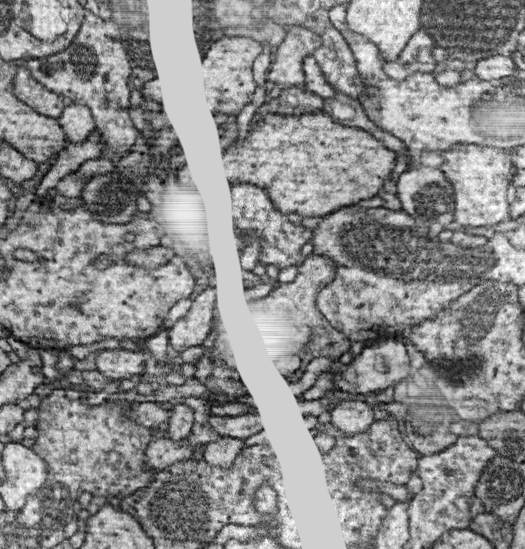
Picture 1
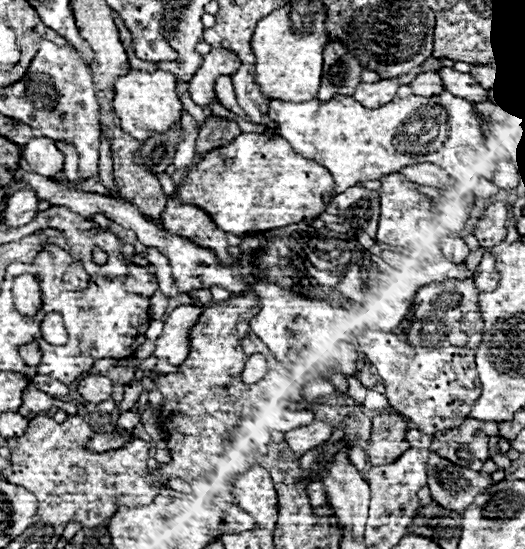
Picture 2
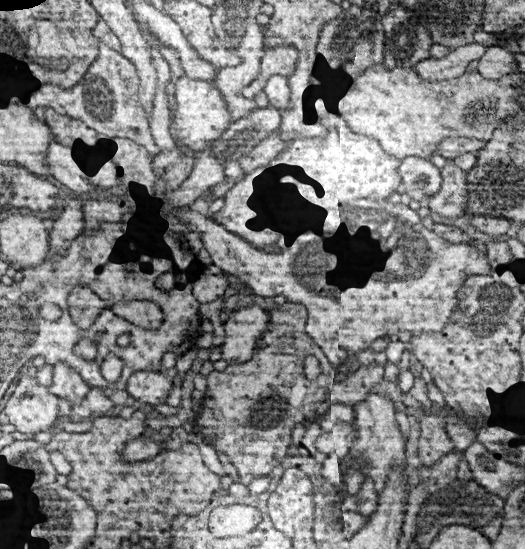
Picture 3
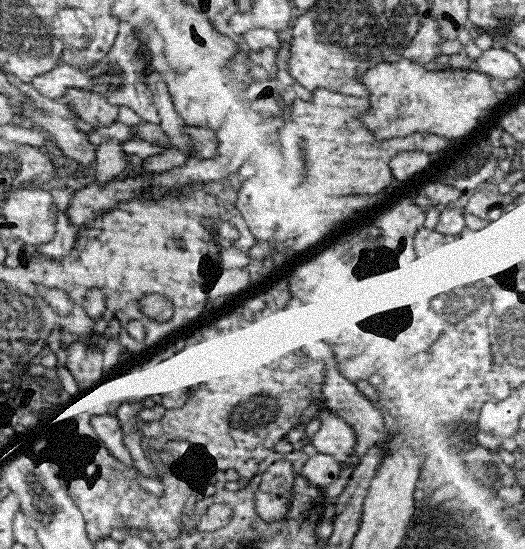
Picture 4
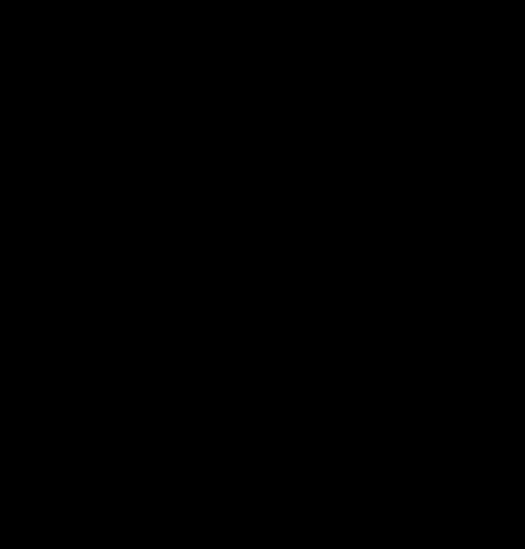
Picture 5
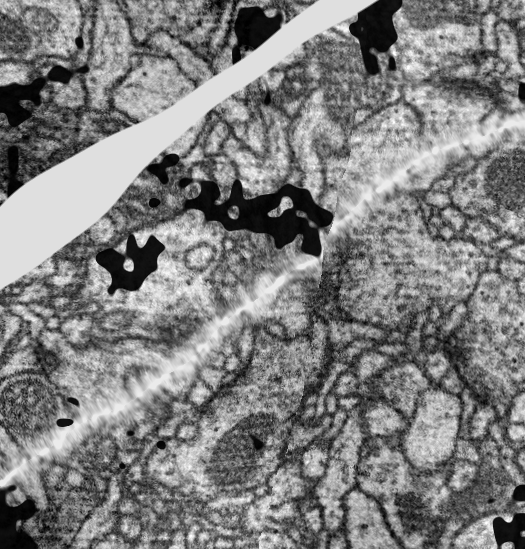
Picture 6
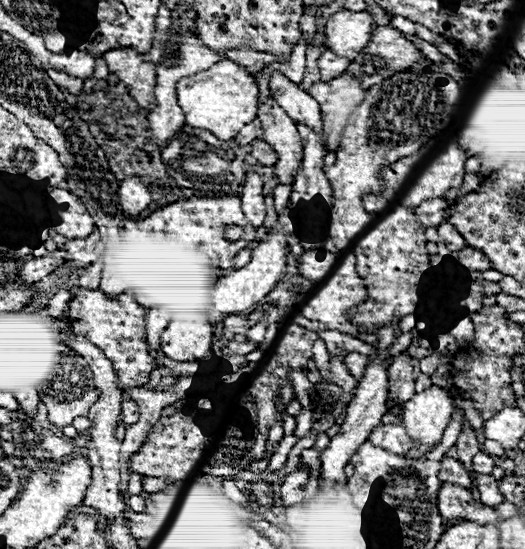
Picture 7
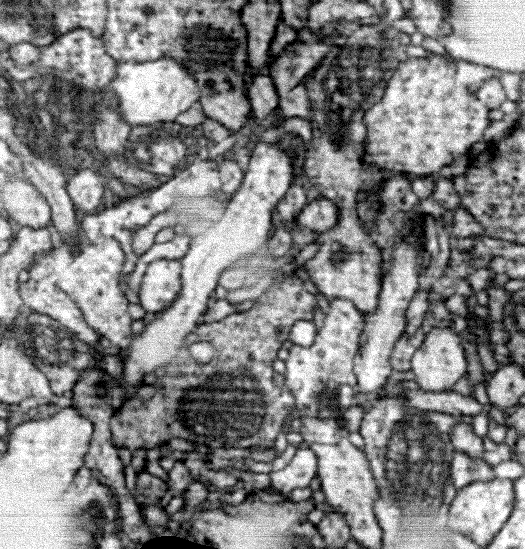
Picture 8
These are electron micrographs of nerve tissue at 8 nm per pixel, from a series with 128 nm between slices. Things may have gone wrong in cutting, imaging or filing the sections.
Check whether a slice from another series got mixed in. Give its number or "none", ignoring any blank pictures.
none

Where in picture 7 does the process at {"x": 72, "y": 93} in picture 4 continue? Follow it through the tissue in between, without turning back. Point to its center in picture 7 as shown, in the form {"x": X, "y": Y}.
{"x": 138, "y": 77}

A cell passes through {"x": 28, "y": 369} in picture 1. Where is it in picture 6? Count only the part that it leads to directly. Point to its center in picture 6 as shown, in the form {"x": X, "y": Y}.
{"x": 76, "y": 327}

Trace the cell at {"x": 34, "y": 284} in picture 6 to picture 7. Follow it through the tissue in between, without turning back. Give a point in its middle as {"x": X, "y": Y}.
{"x": 34, "y": 270}

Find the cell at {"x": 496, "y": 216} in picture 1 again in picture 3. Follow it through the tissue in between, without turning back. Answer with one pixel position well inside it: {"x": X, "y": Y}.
{"x": 451, "y": 199}

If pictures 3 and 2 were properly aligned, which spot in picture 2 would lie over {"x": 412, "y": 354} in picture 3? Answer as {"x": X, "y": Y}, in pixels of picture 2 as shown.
{"x": 368, "y": 363}

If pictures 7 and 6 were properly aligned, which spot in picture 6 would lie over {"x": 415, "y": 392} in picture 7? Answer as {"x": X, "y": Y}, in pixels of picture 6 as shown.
{"x": 423, "y": 378}

